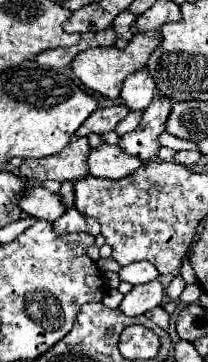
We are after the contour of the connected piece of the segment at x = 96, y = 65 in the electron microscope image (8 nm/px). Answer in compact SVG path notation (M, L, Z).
M147 32L147 34L135 34L133 40L123 48L93 48L93 50L85 50L81 52L73 62L71 62L71 70L73 74L93 92L99 92L105 98L117 98L121 84L125 80L125 76L145 68L147 58L151 56L153 48L157 48L157 44L161 44L161 34L159 32Z

